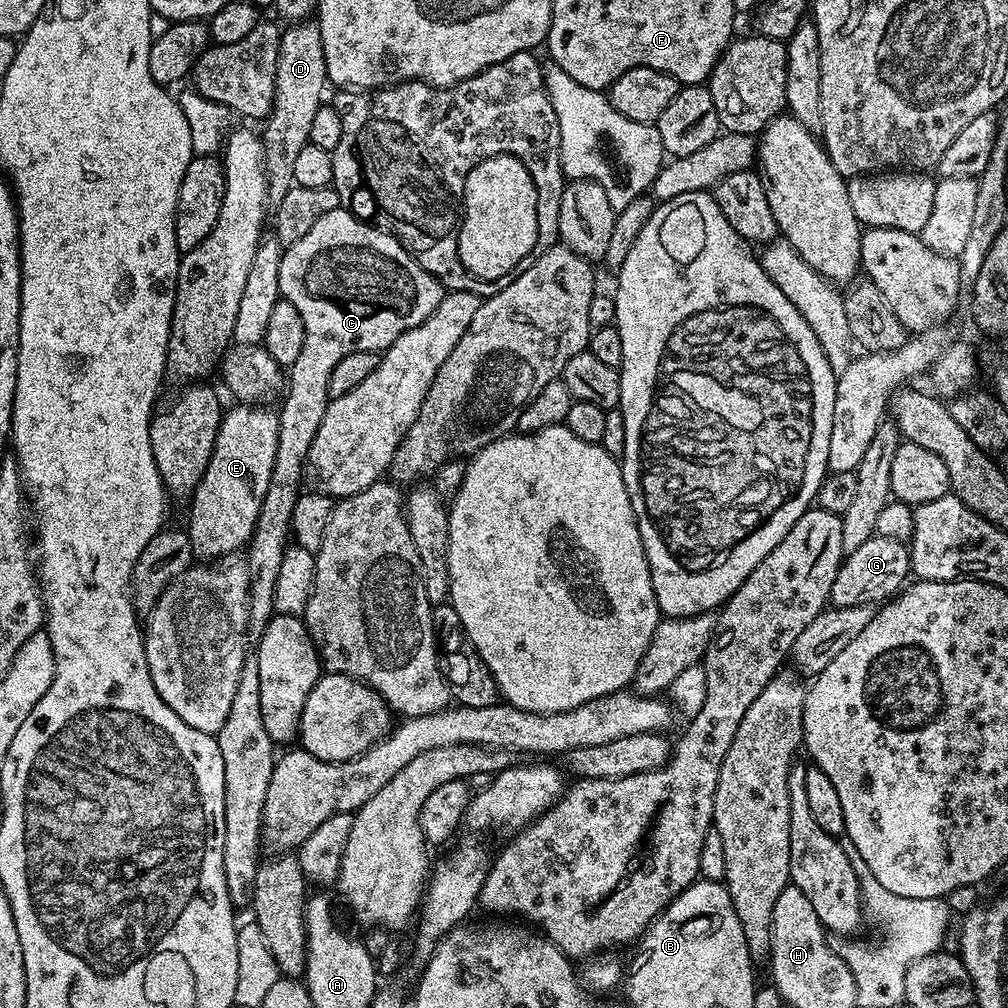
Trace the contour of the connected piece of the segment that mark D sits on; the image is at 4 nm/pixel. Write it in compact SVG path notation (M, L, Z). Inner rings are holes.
M296 22L280 33L280 49L276 63L276 93L272 111L263 125L264 175L268 178L268 204L275 206L286 198L286 190L294 187L294 161L308 143L314 114L318 114L324 96L324 84L329 83L326 54L322 46L320 25L316 22Z

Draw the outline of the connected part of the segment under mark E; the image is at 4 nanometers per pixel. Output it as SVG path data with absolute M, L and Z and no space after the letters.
M236 406L223 413L218 438L214 442L214 450L210 454L210 462L206 466L206 474L198 482L196 491L190 497L192 509L188 512L186 531L192 543L192 555L200 562L216 562L219 556L228 556L245 547L252 538L252 531L258 522L258 514L262 510L262 498L266 498L266 490L270 486L270 474L274 470L274 458L278 450L277 413L264 412L260 406Z

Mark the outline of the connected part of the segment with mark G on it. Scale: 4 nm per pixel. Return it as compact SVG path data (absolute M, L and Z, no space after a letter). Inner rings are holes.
M874 534L858 550L845 555L834 578L830 600L836 608L875 605L876 600L884 602L897 595L905 587L907 576L910 576L909 549L897 540Z

